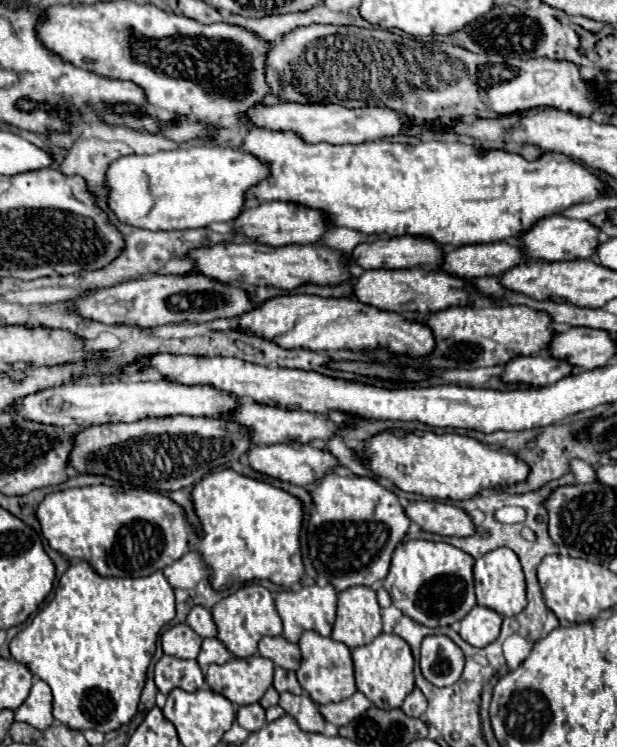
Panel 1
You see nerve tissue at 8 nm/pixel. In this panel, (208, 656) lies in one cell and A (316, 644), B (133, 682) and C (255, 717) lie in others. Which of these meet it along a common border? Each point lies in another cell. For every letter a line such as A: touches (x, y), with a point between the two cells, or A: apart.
A: apart
B: apart
C: apart

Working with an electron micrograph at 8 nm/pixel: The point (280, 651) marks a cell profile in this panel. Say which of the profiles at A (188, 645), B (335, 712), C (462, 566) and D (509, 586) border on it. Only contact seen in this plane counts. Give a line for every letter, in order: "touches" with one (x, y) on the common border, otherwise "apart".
A: apart
B: apart
C: apart
D: apart

